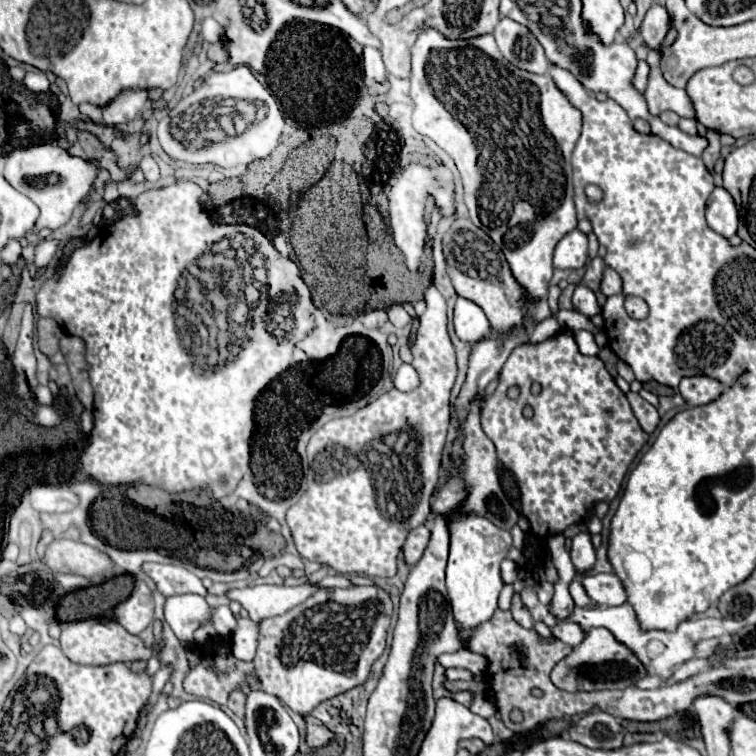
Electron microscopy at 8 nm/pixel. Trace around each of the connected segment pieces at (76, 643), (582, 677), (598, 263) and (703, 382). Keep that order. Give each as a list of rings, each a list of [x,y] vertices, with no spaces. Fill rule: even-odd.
[[[83,619],[79,623],[63,623],[61,625],[61,651],[73,661],[81,665],[109,665],[115,661],[129,663],[137,659],[149,659],[151,651],[143,645],[143,641],[131,633],[127,633],[123,627],[119,627],[117,621],[99,621],[99,619]]]
[[[587,629],[583,643],[579,647],[573,647],[571,655],[567,659],[561,659],[553,671],[551,681],[557,689],[563,691],[601,691],[601,689],[623,689],[633,683],[637,683],[645,675],[645,667],[639,663],[639,659],[607,629]]]
[[[601,257],[591,259],[589,265],[587,265],[587,271],[585,271],[585,277],[581,281],[581,285],[587,285],[597,295],[599,307],[603,307],[603,303],[605,303],[605,295],[599,291],[599,283],[601,283],[601,277],[603,277],[603,269],[605,269],[605,263],[603,263]]]
[[[699,375],[699,377],[685,377],[679,383],[679,393],[687,401],[687,405],[707,405],[715,401],[723,393],[723,385],[717,379]]]

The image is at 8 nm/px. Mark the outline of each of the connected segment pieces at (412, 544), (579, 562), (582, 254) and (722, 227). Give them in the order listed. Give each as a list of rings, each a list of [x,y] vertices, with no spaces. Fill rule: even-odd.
[[[421,525],[421,527],[417,527],[417,529],[413,529],[411,533],[409,533],[409,537],[407,537],[407,541],[405,541],[405,545],[403,545],[403,555],[405,555],[405,563],[409,565],[409,567],[413,567],[419,559],[421,559],[421,555],[423,555],[423,551],[425,551],[425,547],[427,547],[427,543],[429,543],[429,529],[425,527],[425,525]]]
[[[581,531],[573,537],[571,559],[579,573],[587,573],[595,565],[595,549],[591,545],[591,537],[587,531]]]
[[[575,229],[557,243],[553,253],[553,265],[557,269],[581,269],[585,263],[587,263],[587,235]]]
[[[715,187],[715,191],[711,193],[705,209],[705,217],[707,217],[707,225],[715,233],[723,235],[725,239],[735,235],[739,225],[739,213],[731,195],[723,187]]]

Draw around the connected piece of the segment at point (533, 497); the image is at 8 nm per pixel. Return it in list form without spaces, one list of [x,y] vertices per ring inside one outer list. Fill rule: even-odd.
[[[563,329],[541,343],[523,343],[515,347],[499,373],[495,393],[483,407],[481,427],[495,443],[501,463],[517,477],[521,513],[539,537],[563,533],[569,525],[583,521],[595,503],[611,501],[619,493],[623,477],[635,455],[649,439],[649,435],[639,427],[625,393],[617,387],[603,361],[599,357],[581,355],[571,329]],[[533,383],[541,385],[539,395],[531,393]],[[509,387],[519,387],[517,399],[507,397]],[[525,405],[533,407],[531,419],[523,417]]]

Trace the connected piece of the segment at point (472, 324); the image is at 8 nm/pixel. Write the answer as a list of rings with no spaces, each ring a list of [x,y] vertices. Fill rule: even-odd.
[[[457,297],[455,303],[455,333],[461,341],[477,343],[479,339],[491,337],[491,325],[479,305],[469,299]]]

